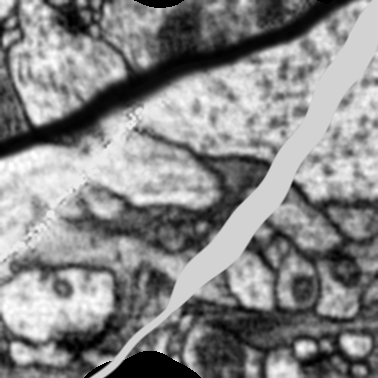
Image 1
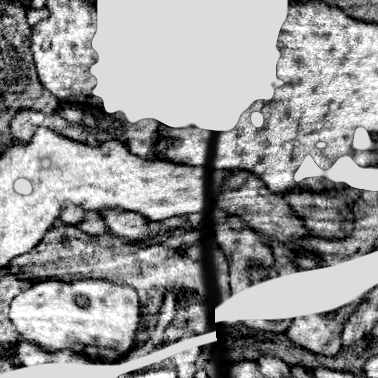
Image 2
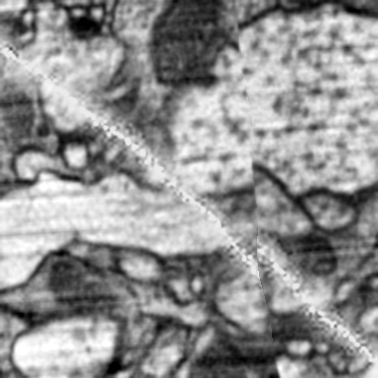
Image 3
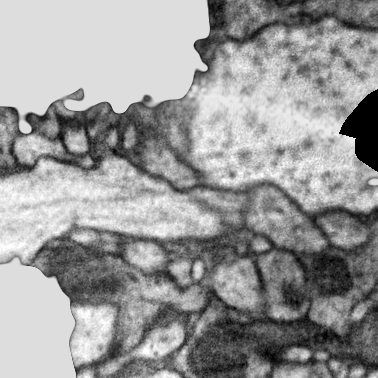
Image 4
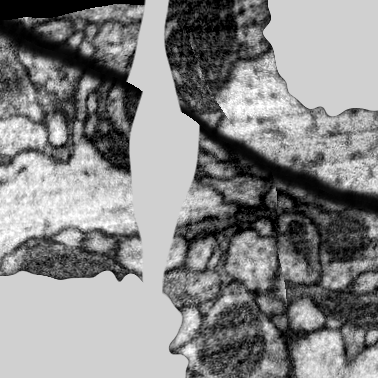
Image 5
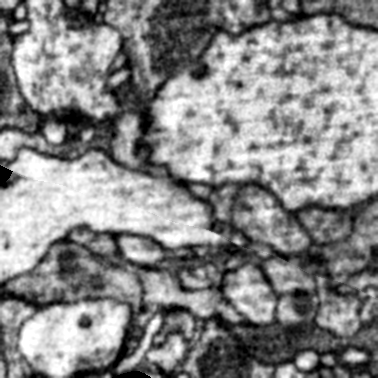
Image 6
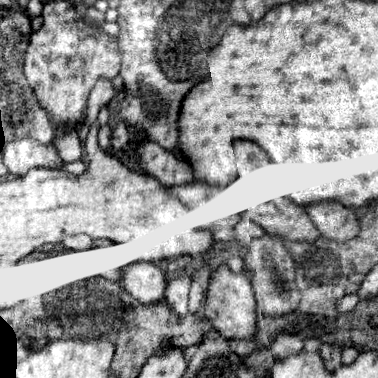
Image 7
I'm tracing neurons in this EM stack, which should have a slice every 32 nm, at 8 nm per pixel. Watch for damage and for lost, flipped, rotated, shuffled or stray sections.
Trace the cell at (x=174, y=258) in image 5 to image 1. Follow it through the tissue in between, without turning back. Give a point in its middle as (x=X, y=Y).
(x=100, y=203)

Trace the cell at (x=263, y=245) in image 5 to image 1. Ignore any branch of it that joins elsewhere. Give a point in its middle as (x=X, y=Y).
(x=252, y=281)

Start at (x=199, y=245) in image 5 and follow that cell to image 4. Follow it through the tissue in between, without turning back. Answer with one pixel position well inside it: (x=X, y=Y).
(x=180, y=269)

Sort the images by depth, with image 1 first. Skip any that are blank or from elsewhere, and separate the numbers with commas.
1, 2, 6, 3, 4, 7, 5

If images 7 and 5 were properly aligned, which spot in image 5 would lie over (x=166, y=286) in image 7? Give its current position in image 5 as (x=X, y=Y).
(x=185, y=251)

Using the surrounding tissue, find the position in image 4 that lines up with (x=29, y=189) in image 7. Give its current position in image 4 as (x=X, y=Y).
(x=37, y=179)

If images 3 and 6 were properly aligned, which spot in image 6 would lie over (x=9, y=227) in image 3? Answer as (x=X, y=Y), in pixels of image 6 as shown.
(x=14, y=215)

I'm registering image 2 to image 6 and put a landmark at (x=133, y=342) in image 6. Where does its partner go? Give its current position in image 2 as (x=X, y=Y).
(x=144, y=334)

